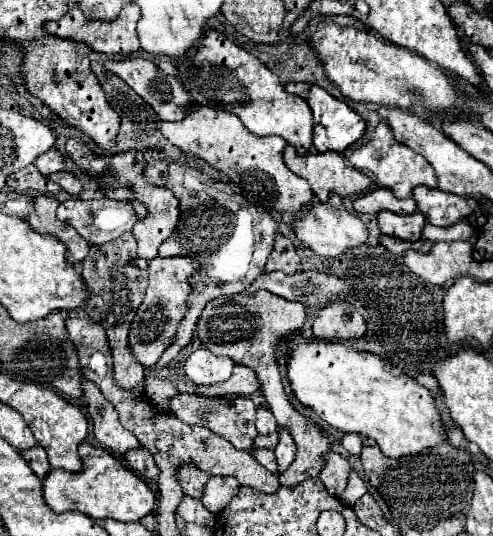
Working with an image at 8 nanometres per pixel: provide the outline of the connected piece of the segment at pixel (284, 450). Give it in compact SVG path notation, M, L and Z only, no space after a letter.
M287 429L279 431L279 445L275 447L275 455L277 455L277 473L283 473L295 459L295 443L289 437Z

